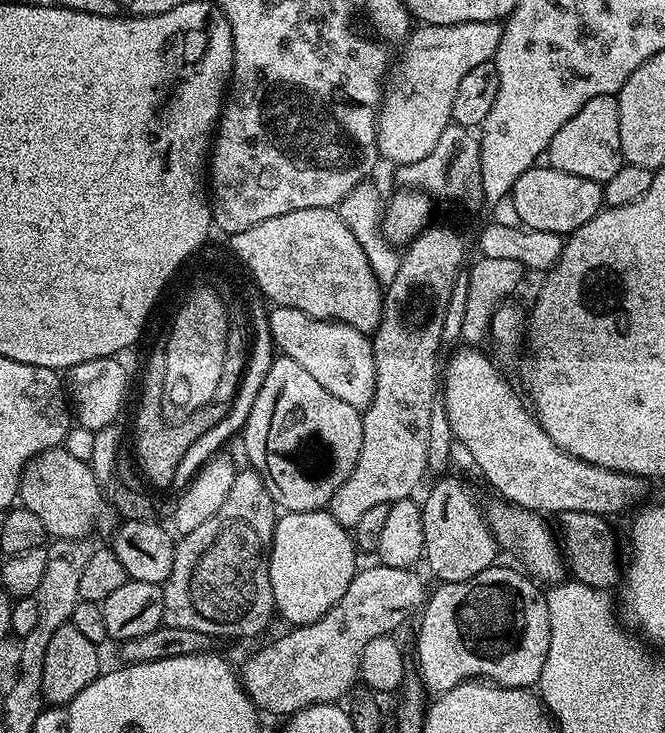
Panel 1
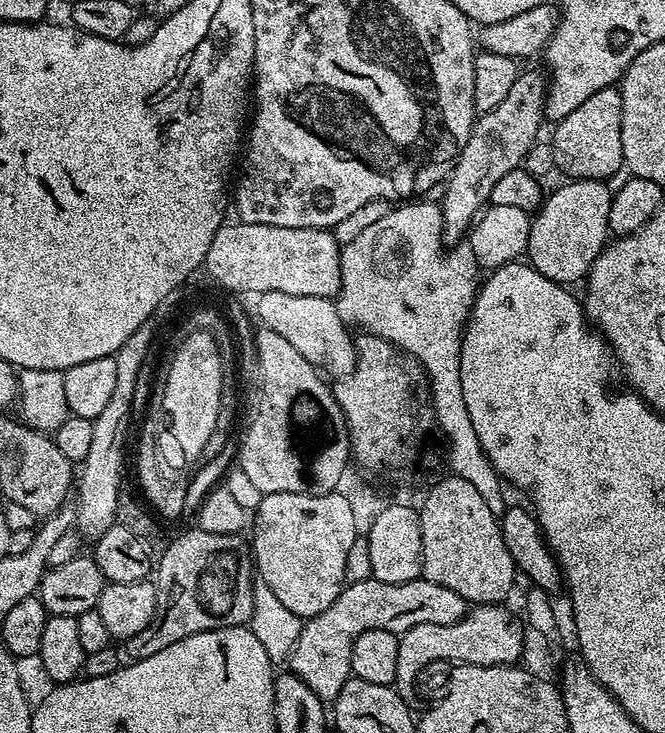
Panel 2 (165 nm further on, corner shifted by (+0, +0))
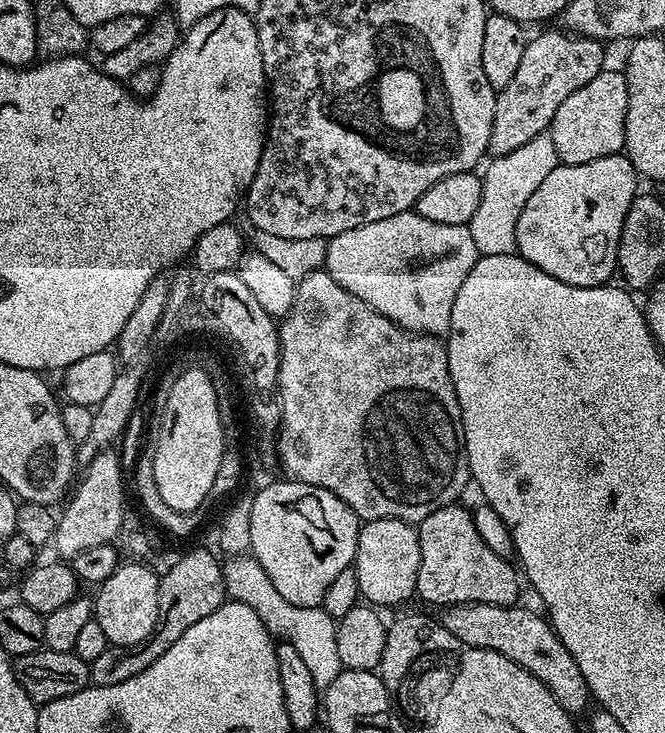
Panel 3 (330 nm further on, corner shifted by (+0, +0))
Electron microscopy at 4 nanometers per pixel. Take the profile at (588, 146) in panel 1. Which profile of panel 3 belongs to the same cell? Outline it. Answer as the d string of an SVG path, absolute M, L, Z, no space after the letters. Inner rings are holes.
M605 70L599 72L586 86L574 90L558 110L554 118L550 135L554 150L558 150L561 164L581 164L594 162L598 158L619 156L624 152L626 138L626 106L628 105L628 87L623 71Z

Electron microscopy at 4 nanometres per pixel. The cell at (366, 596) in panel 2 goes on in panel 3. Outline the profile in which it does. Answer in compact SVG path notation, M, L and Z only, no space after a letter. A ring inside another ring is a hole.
M453 604L445 607L438 619L454 638L464 643L465 648L485 648L498 650L510 658L510 662L518 662L534 678L538 678L554 694L554 698L569 714L589 711L590 697L586 678L582 678L582 670L578 670L578 662L570 658L570 650L562 646L558 634L539 611L531 612L521 606L494 606L493 604Z

